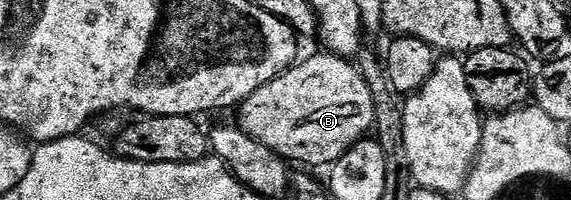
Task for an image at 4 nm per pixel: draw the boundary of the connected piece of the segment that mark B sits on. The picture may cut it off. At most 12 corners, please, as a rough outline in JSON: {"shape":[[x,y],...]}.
{"shape":[[301,59],[238,108],[300,166],[335,164],[374,128],[351,59]]}

